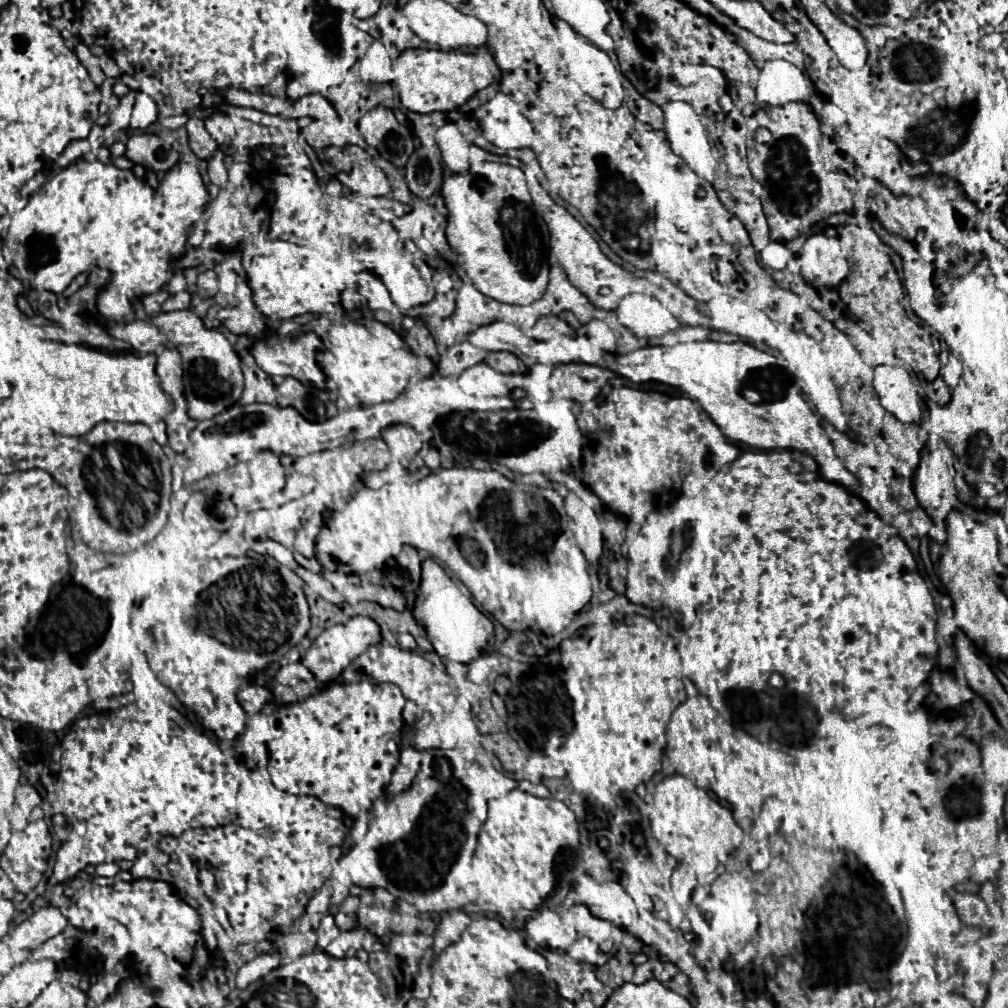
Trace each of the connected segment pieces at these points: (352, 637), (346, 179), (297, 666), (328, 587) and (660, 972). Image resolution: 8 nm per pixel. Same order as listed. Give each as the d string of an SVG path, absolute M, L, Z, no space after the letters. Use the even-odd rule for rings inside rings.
M354 616L350 618L346 624L334 624L330 628L326 628L308 648L308 652L304 654L302 662L314 672L316 680L322 684L330 684L334 680L338 680L342 676L342 672L350 666L350 662L360 656L362 652L366 652L366 648L370 648L372 644L380 644L382 642L382 634L380 628L374 620L366 618L366 616Z
M350 146L352 172L340 172L342 182L348 190L368 196L384 196L390 192L386 174L372 162L372 158L358 146Z
M288 662L282 666L282 670L278 672L276 680L284 686L296 686L298 682L304 682L304 680L314 680L312 672L302 666L302 662Z
M294 564L294 572L296 572L296 574L308 584L308 588L314 590L320 598L324 598L324 600L328 600L328 602L332 602L332 604L342 604L342 602L344 602L344 598L332 588L332 584L330 584L322 574L308 572L308 570L304 570L304 568L298 566L298 564Z
M654 956L654 958L650 958L648 962L636 966L636 972L634 972L634 976L632 976L632 982L634 982L634 984L642 984L642 982L646 982L646 980L650 980L650 978L656 978L656 980L660 980L660 982L668 982L668 980L672 980L676 974L678 974L678 966L676 966L676 964L658 960L658 958Z

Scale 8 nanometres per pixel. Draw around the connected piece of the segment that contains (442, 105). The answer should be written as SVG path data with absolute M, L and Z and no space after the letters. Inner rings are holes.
M410 48L402 52L394 66L394 84L398 86L398 96L400 96L400 106L408 112L418 112L418 114L430 114L434 110L454 110L462 106L468 98L472 98L478 90L490 86L492 82L492 72L488 68L488 62L478 56L476 52L468 50L438 50L438 48L428 48L428 50L416 50Z

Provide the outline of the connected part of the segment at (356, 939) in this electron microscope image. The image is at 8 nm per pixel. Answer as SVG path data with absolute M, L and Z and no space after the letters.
M356 926L352 930L340 932L340 936L336 940L330 942L330 946L326 948L326 952L330 956L336 958L344 958L344 956L354 956L360 948L362 948L362 938L368 934L368 930L364 926Z

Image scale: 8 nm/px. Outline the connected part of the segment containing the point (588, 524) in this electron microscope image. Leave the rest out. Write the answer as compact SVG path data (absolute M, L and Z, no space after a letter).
M570 494L564 500L566 516L568 516L568 528L574 532L574 538L584 552L588 564L592 570L602 570L602 546L604 546L604 534L602 534L602 518L582 504L574 494Z

